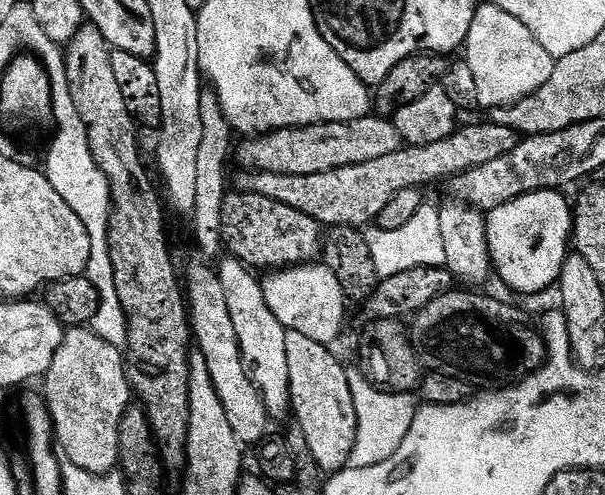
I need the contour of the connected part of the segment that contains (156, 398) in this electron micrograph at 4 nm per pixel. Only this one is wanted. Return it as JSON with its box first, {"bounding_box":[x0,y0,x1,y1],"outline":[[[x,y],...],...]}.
{"bounding_box":[64,23,192,471],"outline":[[[83,23],[79,27],[79,29],[76,31],[74,37],[71,38],[70,41],[67,41],[64,45],[64,52],[65,52],[66,65],[67,65],[68,87],[71,88],[72,100],[74,103],[76,103],[76,110],[79,111],[80,118],[82,118],[82,120],[84,121],[84,127],[87,128],[88,143],[90,144],[90,150],[92,151],[92,155],[96,159],[96,163],[100,167],[100,171],[104,171],[104,175],[110,181],[110,208],[111,208],[111,211],[110,211],[110,222],[108,223],[108,243],[110,244],[110,258],[112,259],[112,271],[114,272],[114,282],[116,283],[116,294],[118,294],[118,296],[119,296],[120,305],[123,307],[124,315],[126,316],[126,319],[127,319],[127,341],[124,346],[124,356],[126,359],[126,374],[128,375],[128,379],[130,380],[130,387],[131,387],[133,396],[135,398],[137,398],[137,400],[140,402],[142,408],[146,410],[146,414],[148,415],[148,419],[150,420],[150,426],[152,427],[152,431],[154,432],[154,437],[158,441],[158,451],[162,455],[163,466],[165,466],[165,468],[170,471],[173,471],[173,469],[178,469],[178,471],[182,471],[182,470],[185,470],[185,468],[186,468],[186,462],[187,462],[186,444],[188,443],[188,427],[190,426],[190,404],[188,403],[188,383],[190,382],[190,355],[192,352],[190,344],[192,341],[192,334],[190,331],[190,320],[188,318],[188,306],[187,306],[186,299],[184,296],[183,288],[180,286],[179,274],[178,274],[178,277],[176,274],[174,274],[174,261],[172,258],[170,258],[170,245],[168,242],[166,242],[166,217],[164,214],[162,214],[162,209],[164,210],[164,201],[163,201],[163,198],[160,196],[160,189],[159,189],[159,186],[156,184],[155,178],[152,176],[152,173],[151,173],[152,178],[150,178],[150,173],[148,170],[146,170],[145,163],[142,162],[142,153],[140,150],[138,150],[138,133],[140,134],[140,129],[134,120],[134,116],[128,111],[127,105],[124,104],[124,94],[121,93],[120,86],[118,86],[116,84],[116,75],[112,71],[112,59],[110,58],[110,51],[111,51],[110,45],[104,39],[104,35],[100,35],[100,31],[97,29],[97,27],[95,27],[94,25],[89,24],[89,23]]]}

